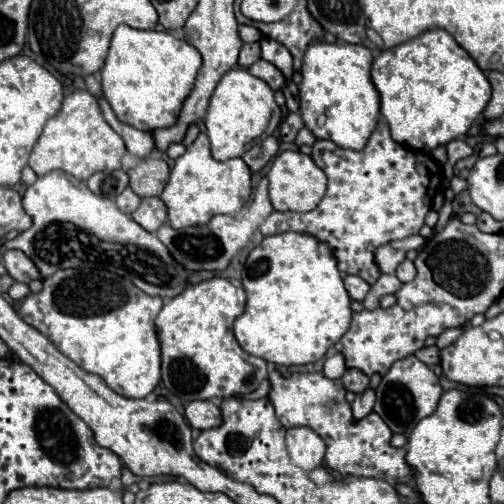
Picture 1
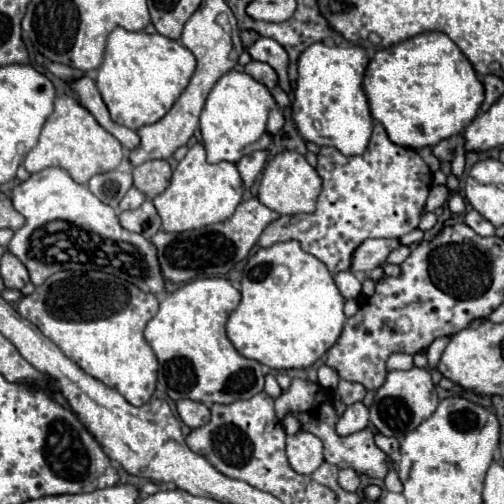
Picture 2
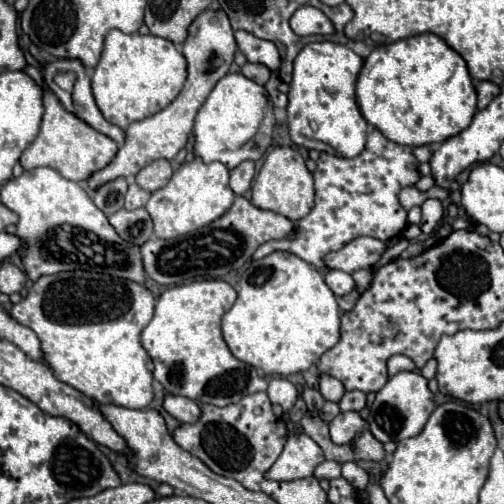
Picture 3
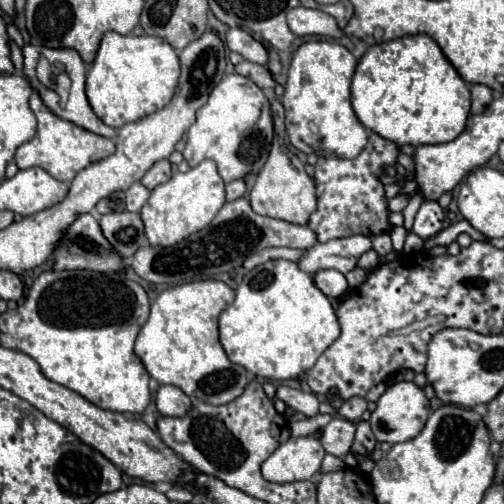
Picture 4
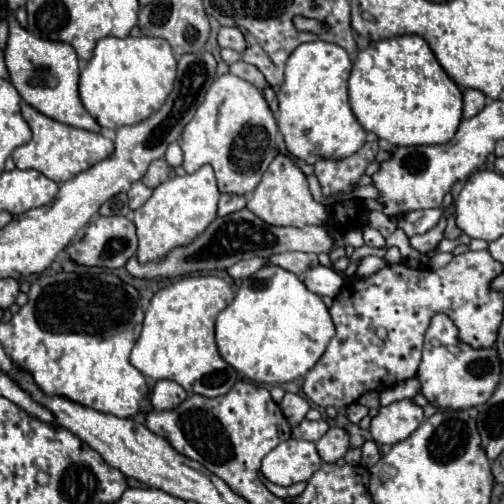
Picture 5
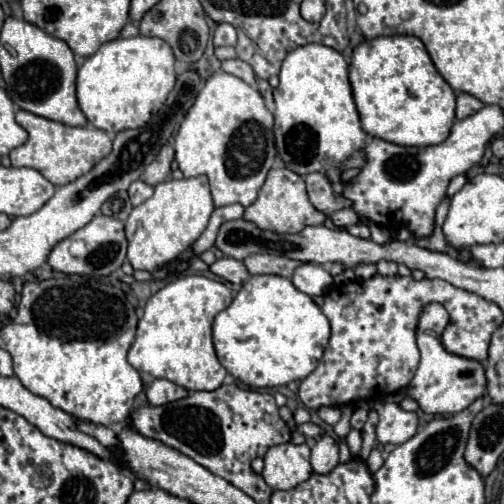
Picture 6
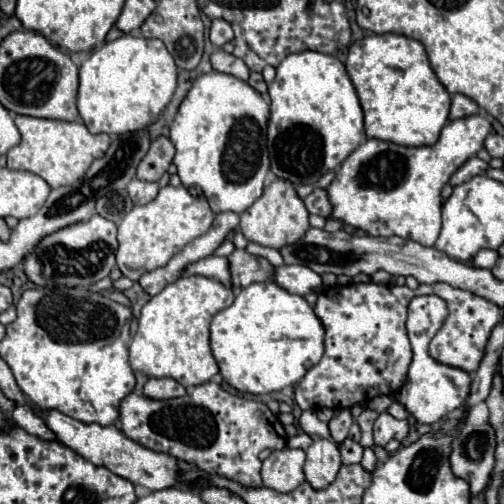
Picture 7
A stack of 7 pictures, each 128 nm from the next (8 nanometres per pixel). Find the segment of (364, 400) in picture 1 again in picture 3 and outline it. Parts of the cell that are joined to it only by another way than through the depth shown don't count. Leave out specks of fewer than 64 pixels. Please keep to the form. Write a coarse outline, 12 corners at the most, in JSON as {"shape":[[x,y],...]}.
{"shape":[[342,412],[330,422],[334,444],[348,444],[368,424],[358,412]]}

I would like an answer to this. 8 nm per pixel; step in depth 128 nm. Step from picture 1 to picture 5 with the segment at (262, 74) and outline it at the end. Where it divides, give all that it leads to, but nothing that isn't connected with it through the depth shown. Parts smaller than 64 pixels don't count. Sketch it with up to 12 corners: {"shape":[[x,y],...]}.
{"shape":[[242,62],[230,66],[230,74],[260,88],[268,86],[256,66]]}

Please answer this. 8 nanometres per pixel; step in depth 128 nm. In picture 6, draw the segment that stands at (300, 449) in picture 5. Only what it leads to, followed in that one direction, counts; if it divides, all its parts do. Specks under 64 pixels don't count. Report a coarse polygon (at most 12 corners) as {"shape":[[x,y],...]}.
{"shape":[[308,444],[272,446],[262,478],[292,490],[312,476]]}

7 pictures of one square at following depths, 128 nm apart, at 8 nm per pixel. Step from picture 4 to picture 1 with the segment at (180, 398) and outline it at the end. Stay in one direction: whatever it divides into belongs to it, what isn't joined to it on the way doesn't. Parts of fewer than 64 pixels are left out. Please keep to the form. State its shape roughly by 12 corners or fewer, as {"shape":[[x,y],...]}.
{"shape":[[194,400],[184,412],[192,428],[220,424],[220,410],[210,400]]}

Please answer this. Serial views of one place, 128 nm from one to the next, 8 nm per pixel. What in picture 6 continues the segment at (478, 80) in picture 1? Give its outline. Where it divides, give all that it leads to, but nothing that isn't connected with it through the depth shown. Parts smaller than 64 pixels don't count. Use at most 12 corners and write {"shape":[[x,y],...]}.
{"shape":[[416,36],[360,42],[350,84],[366,134],[448,138],[456,94]]}

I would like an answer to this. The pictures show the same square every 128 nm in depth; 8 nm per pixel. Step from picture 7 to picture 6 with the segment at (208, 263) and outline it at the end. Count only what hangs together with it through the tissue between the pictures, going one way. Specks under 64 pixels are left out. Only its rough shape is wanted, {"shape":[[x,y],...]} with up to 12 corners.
{"shape":[[216,260],[210,266],[214,276],[242,284],[250,278],[240,260]]}

